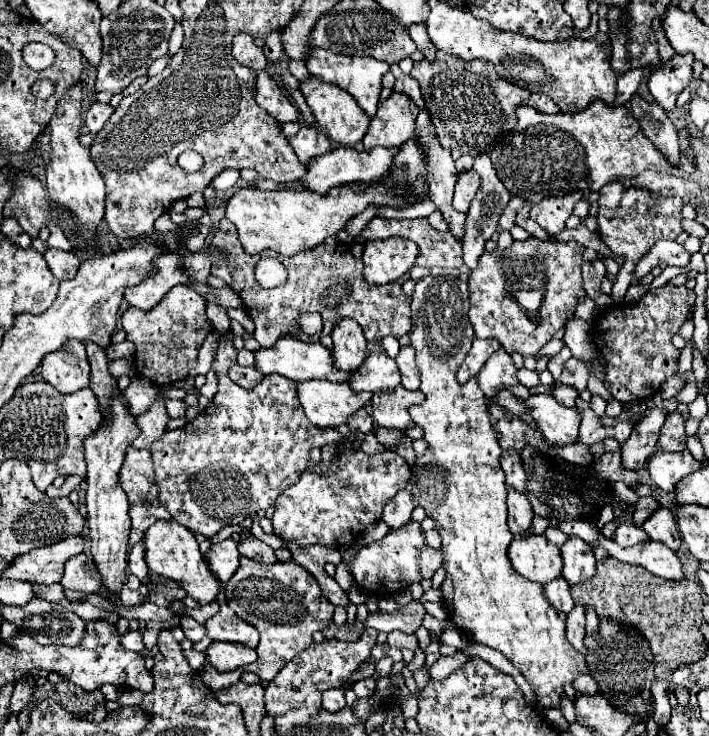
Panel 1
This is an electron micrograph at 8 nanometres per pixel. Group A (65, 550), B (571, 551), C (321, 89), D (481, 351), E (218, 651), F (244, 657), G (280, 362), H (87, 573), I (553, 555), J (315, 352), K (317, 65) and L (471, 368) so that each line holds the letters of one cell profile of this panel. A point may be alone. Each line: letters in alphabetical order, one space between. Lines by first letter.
A
B
C
D L
E F
G J
H
I
K

